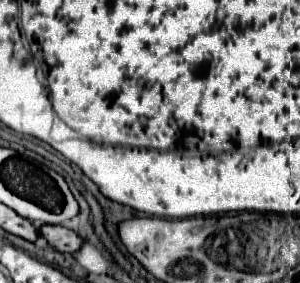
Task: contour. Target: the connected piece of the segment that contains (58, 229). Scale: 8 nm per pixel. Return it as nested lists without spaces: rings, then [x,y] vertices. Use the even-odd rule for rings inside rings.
[[[41,226],[41,236],[59,252],[75,254],[83,246],[83,238],[65,226]]]

